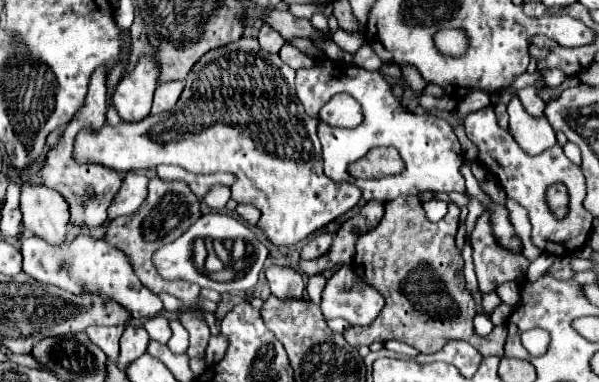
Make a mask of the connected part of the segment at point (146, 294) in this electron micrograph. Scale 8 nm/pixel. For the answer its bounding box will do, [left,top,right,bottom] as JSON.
[21,233,163,319]

